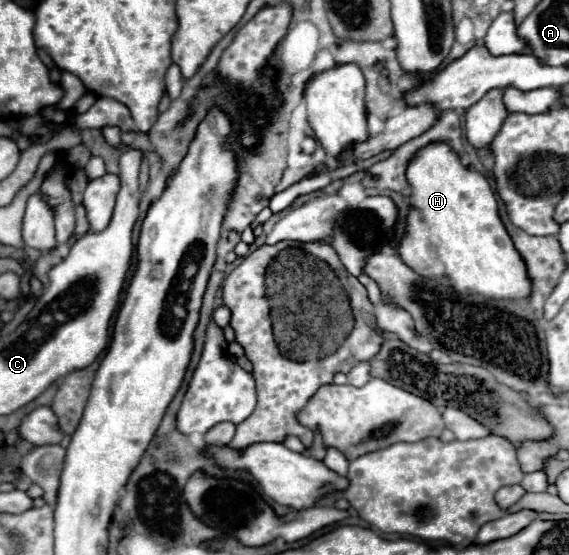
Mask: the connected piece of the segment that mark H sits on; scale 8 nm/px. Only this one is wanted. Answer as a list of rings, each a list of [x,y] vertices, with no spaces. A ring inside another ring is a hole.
[[[442,142],[428,144],[408,162],[412,212],[408,234],[398,246],[398,256],[420,276],[452,286],[456,292],[474,292],[492,300],[528,300],[532,294],[526,264],[514,248],[498,216],[498,200],[488,180],[466,166]]]

